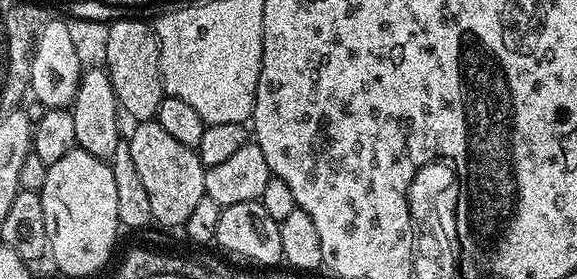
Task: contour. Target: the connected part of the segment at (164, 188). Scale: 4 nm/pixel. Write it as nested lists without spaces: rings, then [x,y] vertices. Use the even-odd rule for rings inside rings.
[[[156,121],[138,122],[131,127],[132,135],[126,138],[130,148],[131,159],[134,160],[135,171],[146,188],[150,198],[150,212],[157,223],[164,226],[183,227],[184,221],[204,196],[204,171],[206,167],[200,163],[195,149],[166,133],[166,128]]]

